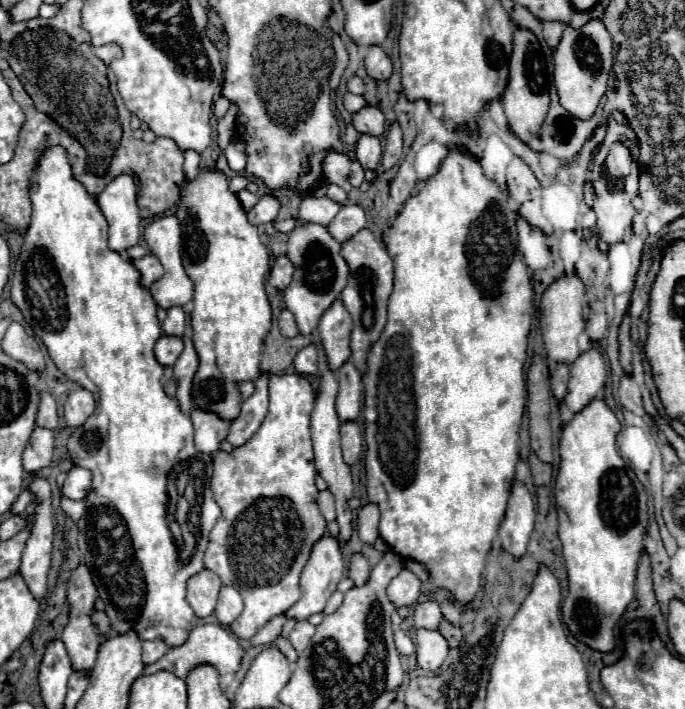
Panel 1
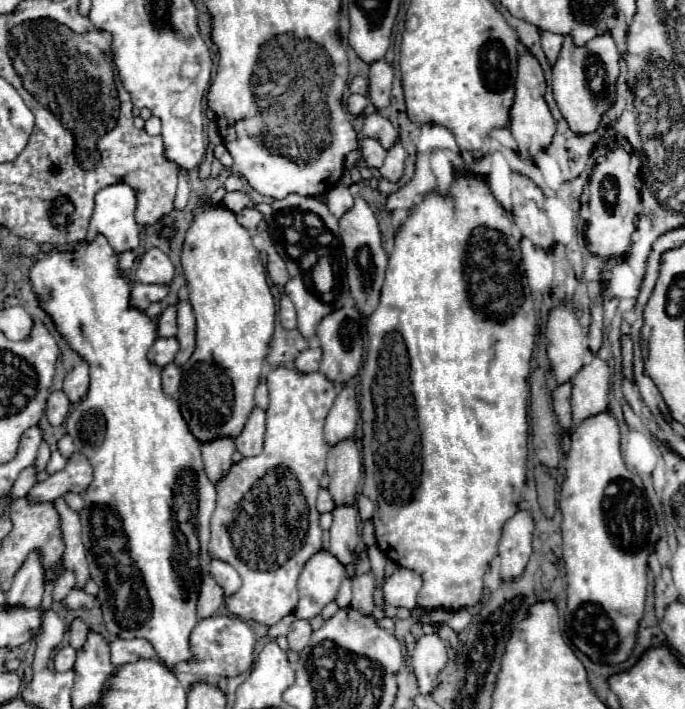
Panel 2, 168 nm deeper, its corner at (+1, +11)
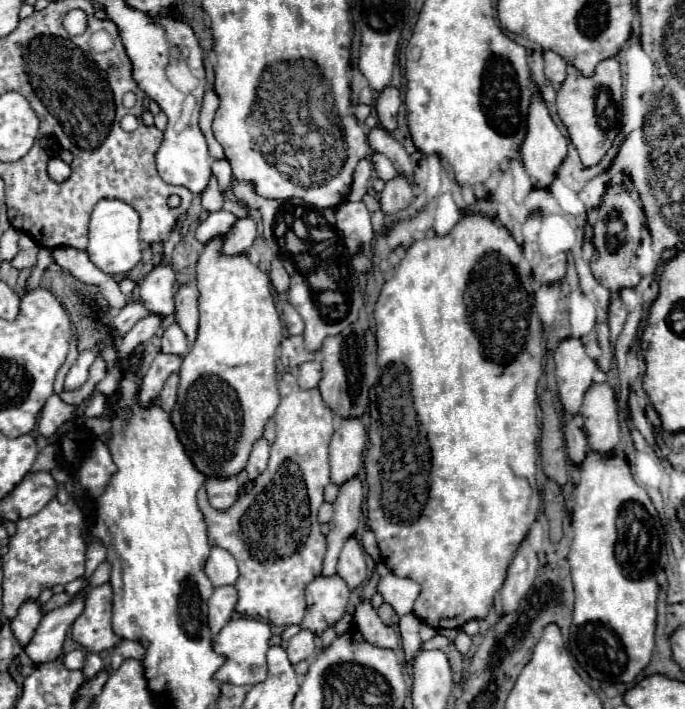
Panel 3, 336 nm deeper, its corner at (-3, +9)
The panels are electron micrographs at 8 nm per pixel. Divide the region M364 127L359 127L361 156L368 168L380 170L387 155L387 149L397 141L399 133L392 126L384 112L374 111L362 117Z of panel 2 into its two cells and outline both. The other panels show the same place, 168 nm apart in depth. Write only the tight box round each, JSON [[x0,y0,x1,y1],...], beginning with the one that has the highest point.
[[359,111,399,150],[359,137,387,170]]

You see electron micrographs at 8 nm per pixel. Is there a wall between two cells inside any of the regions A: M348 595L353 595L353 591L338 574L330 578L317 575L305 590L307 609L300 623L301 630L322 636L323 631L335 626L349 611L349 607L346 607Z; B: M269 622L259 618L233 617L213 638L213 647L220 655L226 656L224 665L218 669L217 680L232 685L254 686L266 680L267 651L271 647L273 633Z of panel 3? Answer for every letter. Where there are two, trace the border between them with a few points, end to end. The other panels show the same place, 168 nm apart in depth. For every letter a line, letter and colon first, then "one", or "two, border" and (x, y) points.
A: one
B: one

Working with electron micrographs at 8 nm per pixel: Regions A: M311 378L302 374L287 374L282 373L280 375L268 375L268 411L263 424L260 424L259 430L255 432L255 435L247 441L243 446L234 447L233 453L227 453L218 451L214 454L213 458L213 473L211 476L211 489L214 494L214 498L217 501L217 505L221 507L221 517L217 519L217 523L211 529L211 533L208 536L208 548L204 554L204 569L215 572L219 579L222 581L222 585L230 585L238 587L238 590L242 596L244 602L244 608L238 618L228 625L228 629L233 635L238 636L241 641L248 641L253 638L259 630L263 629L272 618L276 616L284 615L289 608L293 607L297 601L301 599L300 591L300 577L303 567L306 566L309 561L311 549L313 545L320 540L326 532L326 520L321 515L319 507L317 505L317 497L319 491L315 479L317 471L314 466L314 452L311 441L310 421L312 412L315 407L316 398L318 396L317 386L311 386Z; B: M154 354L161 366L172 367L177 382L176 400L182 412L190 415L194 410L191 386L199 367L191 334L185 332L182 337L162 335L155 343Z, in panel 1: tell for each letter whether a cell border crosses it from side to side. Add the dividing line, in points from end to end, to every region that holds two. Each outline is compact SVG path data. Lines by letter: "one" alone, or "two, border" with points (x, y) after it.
A: one
B: two, border (182, 337), (182, 350), (172, 366)

